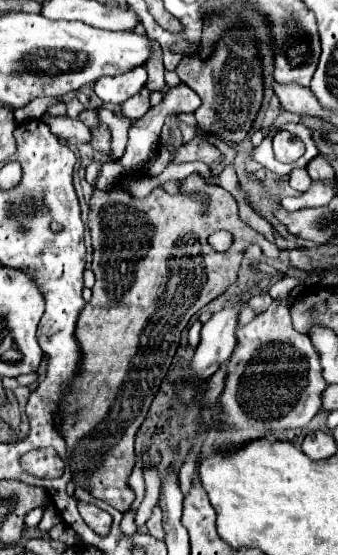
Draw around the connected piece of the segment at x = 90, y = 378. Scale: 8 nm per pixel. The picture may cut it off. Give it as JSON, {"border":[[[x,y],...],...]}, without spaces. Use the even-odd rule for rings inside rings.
{"border":[[[191,174],[187,180],[179,184],[181,194],[177,196],[169,196],[165,190],[157,188],[147,198],[137,200],[129,196],[125,188],[115,186],[105,192],[95,190],[91,198],[89,230],[93,240],[95,274],[93,300],[87,302],[77,320],[75,334],[83,348],[81,374],[73,380],[73,392],[65,398],[65,404],[61,406],[63,410],[59,410],[59,418],[61,432],[67,440],[69,466],[75,476],[67,490],[75,490],[75,486],[89,488],[95,498],[109,502],[119,512],[129,510],[129,506],[135,500],[135,492],[127,484],[127,478],[135,462],[135,434],[143,424],[149,404],[169,370],[183,328],[195,312],[199,312],[217,296],[221,296],[237,280],[239,264],[243,260],[243,252],[247,250],[247,246],[255,242],[265,242],[263,234],[245,226],[239,220],[237,202],[227,190],[205,184],[205,180],[199,174]],[[197,192],[209,196],[209,204],[193,202],[191,194]],[[215,230],[227,230],[235,236],[231,250],[215,252],[207,244],[207,236]]]}

